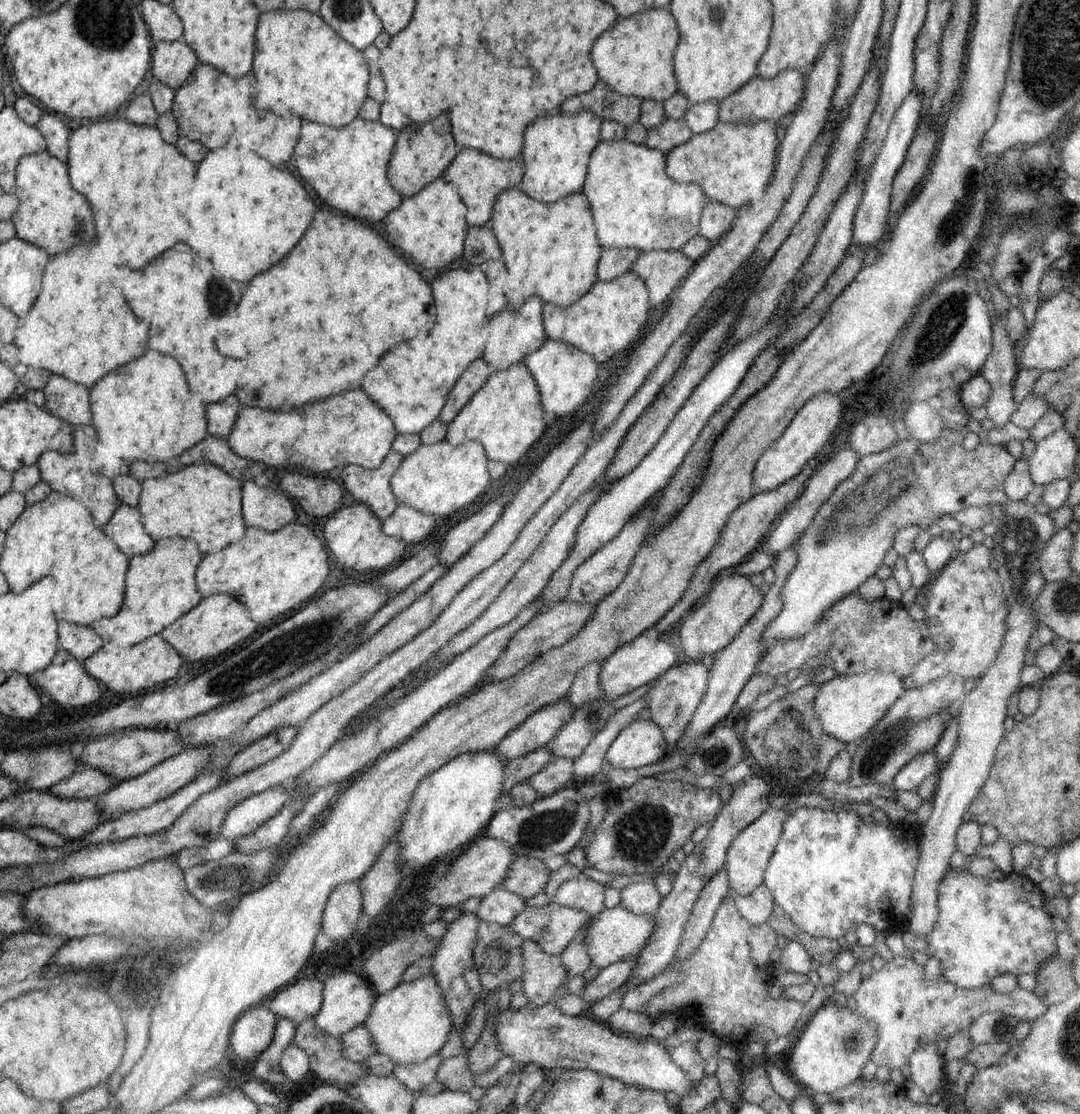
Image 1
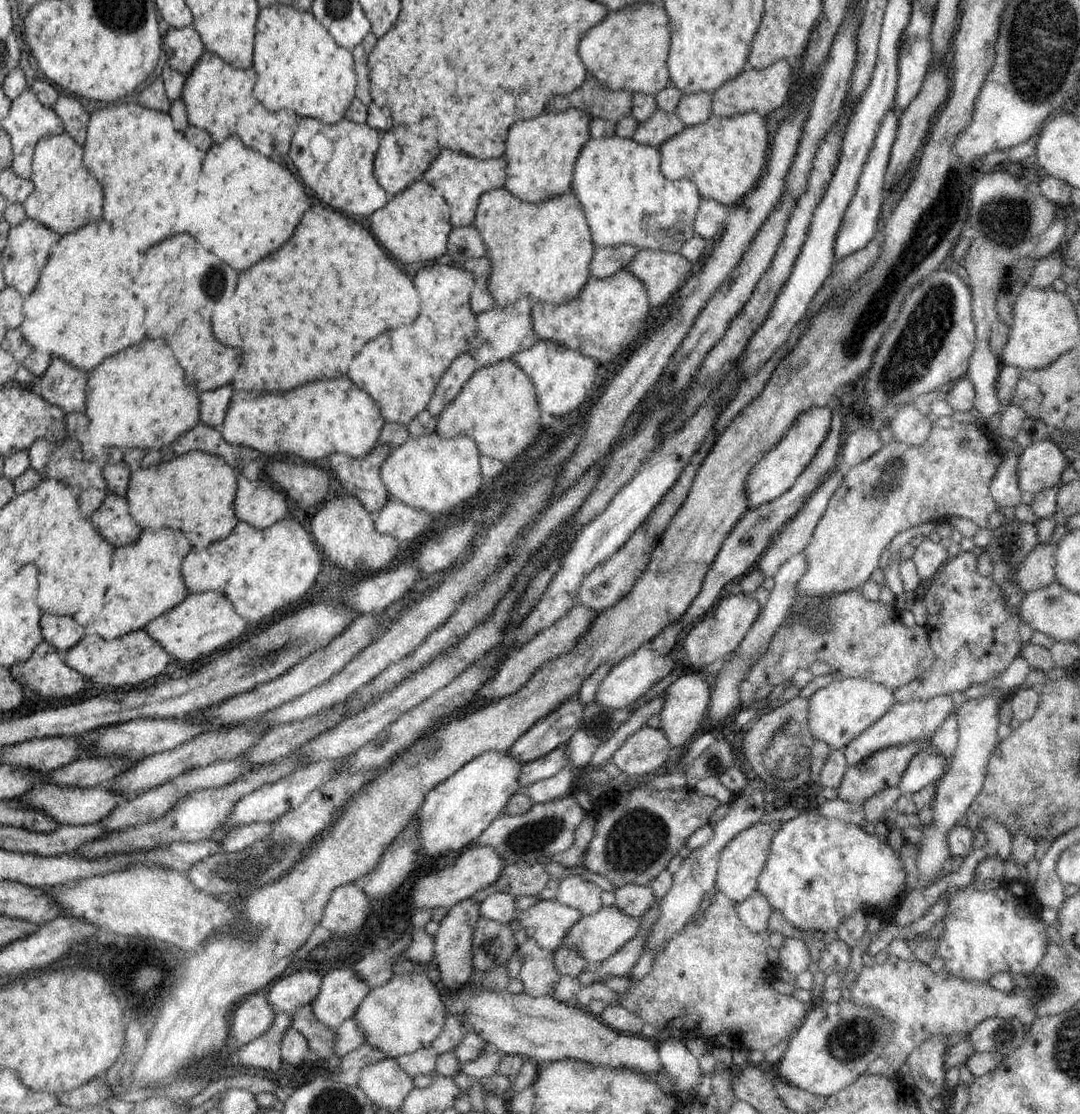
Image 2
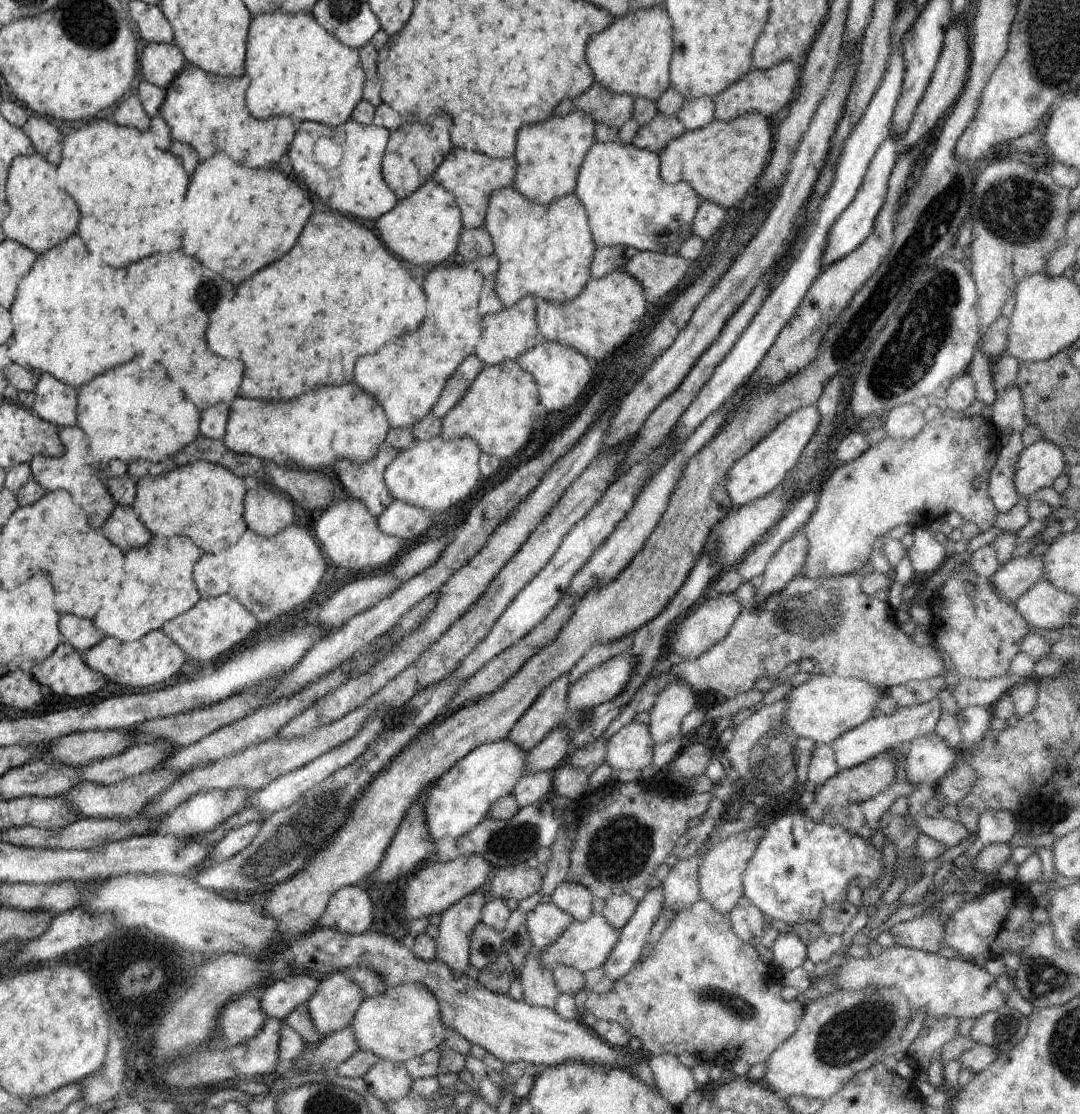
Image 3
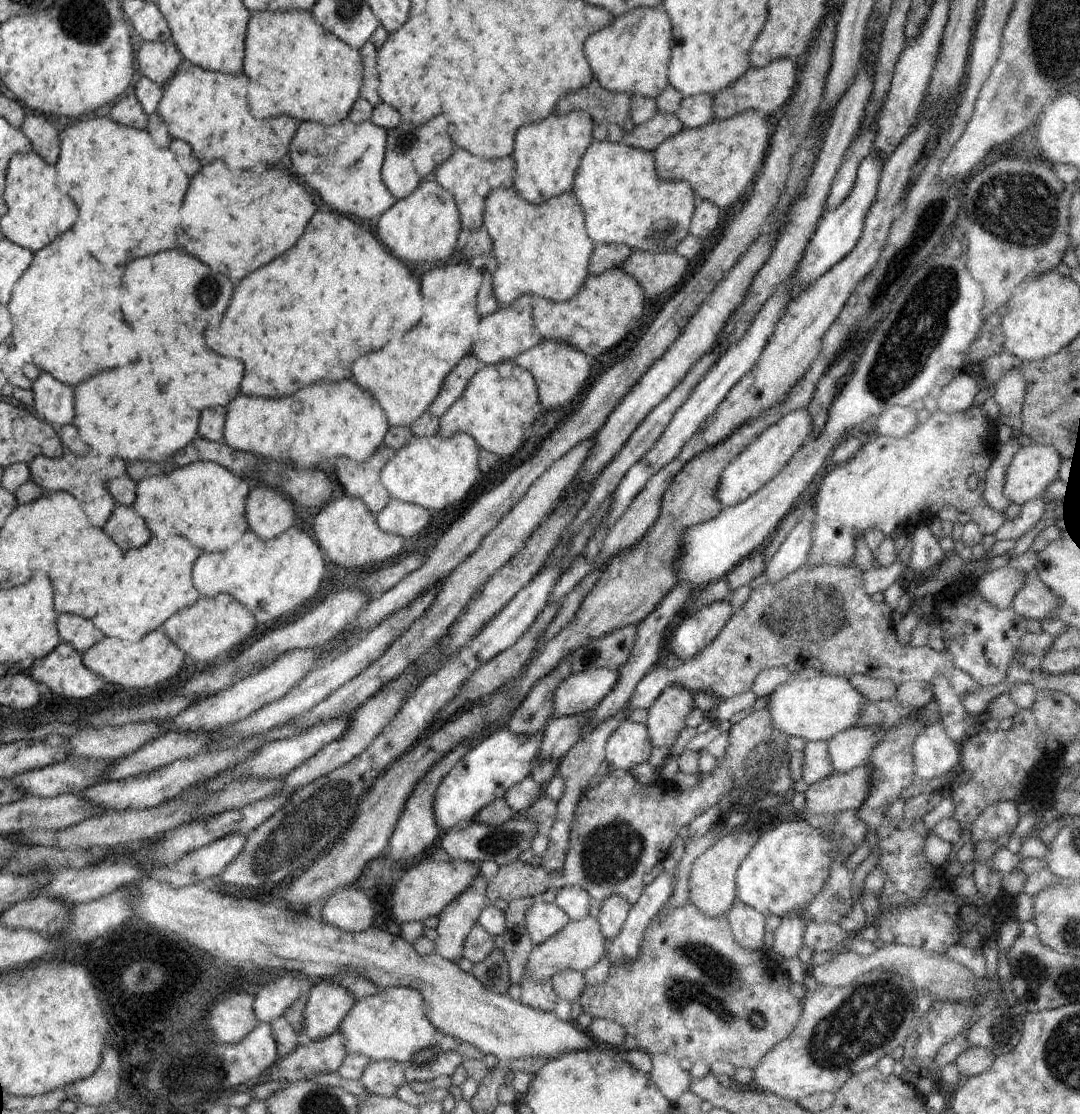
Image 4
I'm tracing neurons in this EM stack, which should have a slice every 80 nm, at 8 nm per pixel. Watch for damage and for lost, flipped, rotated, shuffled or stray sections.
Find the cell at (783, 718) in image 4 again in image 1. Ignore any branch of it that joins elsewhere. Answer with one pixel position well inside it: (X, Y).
(848, 706)

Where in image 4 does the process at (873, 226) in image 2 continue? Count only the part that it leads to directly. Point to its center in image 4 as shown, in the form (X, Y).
(840, 229)

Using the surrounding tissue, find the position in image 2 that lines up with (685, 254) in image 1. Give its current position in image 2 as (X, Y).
(684, 255)

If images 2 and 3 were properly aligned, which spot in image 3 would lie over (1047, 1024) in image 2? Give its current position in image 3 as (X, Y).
(1050, 1014)

